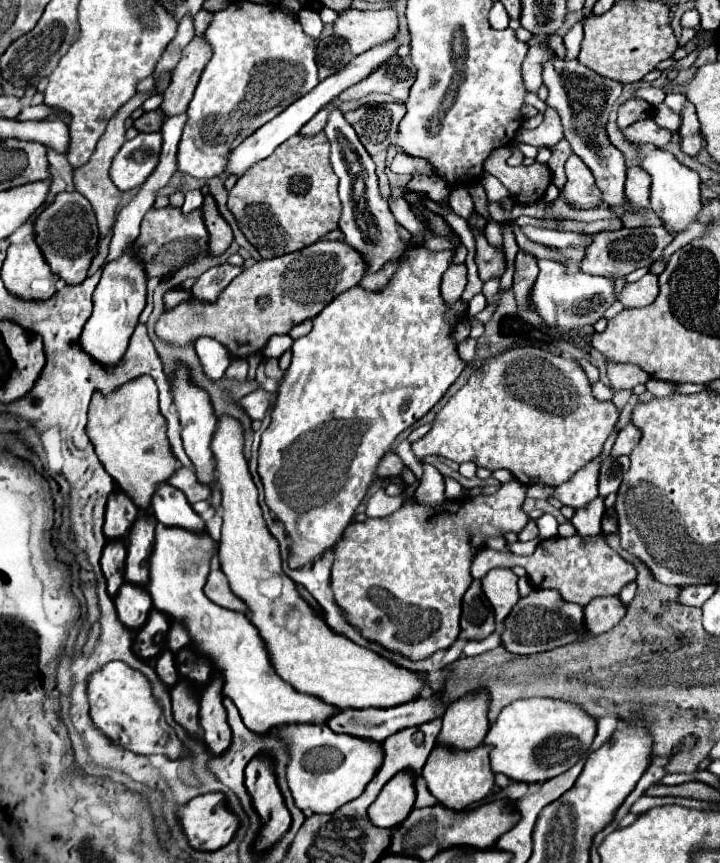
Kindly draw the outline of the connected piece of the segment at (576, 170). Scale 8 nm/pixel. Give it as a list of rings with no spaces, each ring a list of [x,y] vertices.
[[[571,155],[565,163],[567,183],[561,189],[559,197],[573,209],[593,209],[603,201],[603,193],[595,185],[593,173],[579,161],[579,157]]]

